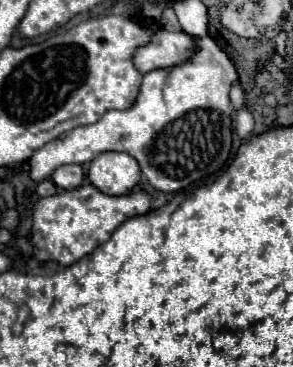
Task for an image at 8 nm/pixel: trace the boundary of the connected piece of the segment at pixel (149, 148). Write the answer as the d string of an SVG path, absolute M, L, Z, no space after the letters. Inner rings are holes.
M192 37L194 55L172 69L154 69L142 77L140 93L132 107L108 111L98 123L76 127L50 141L30 157L30 177L34 181L66 163L88 163L104 151L124 151L132 155L140 171L154 189L172 193L204 177L216 175L230 155L230 87L238 81L230 57L212 37Z

